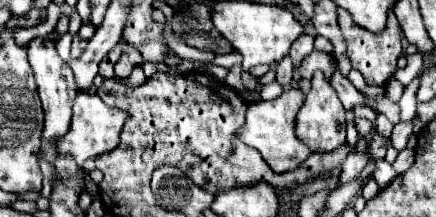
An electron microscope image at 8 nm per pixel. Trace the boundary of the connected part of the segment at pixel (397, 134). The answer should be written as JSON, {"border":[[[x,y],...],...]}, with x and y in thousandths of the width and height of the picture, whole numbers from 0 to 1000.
{"border":[[[956,535],[947,544],[947,553],[938,562],[915,562],[911,576],[904,581],[894,641],[899,673],[920,696],[931,682],[938,627],[947,613],[947,562]]]}

